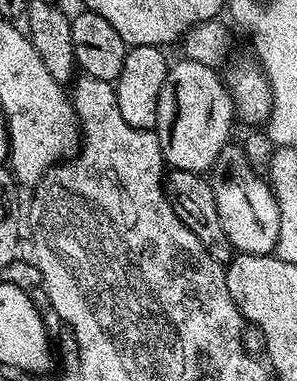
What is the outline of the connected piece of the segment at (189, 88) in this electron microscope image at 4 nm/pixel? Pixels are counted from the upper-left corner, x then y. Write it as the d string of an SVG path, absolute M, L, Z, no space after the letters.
M174 61L170 65L163 92L159 92L159 116L155 133L161 142L161 153L172 169L205 172L216 163L219 152L230 141L229 133L233 130L233 122L235 123L233 97L229 95L224 77L214 67L202 62L180 61Z

